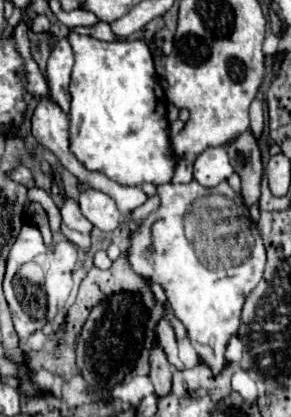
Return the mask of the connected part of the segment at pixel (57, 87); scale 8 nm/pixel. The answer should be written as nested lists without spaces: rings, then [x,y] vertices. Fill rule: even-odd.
[[[62,37],[56,47],[50,51],[48,59],[48,87],[52,93],[52,99],[68,113],[68,83],[70,83],[70,71],[74,65],[74,53],[68,43],[68,37]]]

